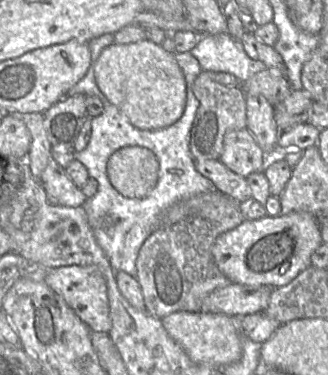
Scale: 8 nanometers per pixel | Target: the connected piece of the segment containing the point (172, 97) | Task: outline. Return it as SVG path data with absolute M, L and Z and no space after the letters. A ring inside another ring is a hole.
M149 39L104 48L95 65L95 80L101 93L142 130L157 130L174 124L183 115L187 84L175 54Z

